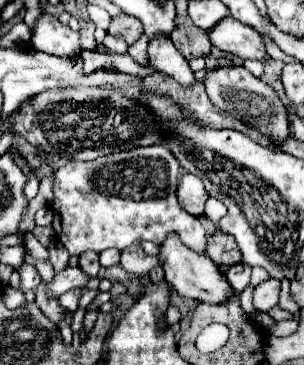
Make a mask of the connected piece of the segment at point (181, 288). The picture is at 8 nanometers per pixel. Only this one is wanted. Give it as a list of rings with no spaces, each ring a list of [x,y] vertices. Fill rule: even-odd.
[[[170,234],[162,246],[160,246],[160,254],[158,254],[160,266],[166,272],[166,282],[184,298],[192,298],[198,302],[208,302],[208,304],[220,304],[224,300],[228,300],[234,290],[228,282],[228,278],[220,272],[218,264],[214,264],[206,254],[198,254],[192,252],[188,246],[182,244],[182,240],[174,234]]]

